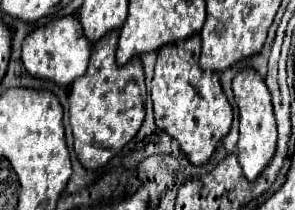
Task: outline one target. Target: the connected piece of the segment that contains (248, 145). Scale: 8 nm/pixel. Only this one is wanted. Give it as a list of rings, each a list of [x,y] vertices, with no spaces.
[[[242,70],[234,82],[234,100],[238,106],[238,116],[240,116],[240,140],[238,140],[238,162],[244,170],[244,176],[252,182],[256,180],[266,166],[270,164],[274,152],[276,152],[276,120],[274,120],[274,110],[272,110],[272,100],[270,92],[260,78],[256,70]]]

